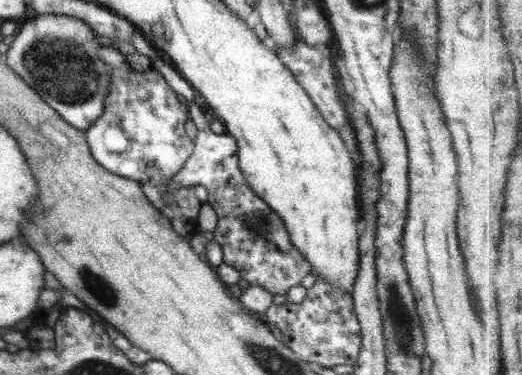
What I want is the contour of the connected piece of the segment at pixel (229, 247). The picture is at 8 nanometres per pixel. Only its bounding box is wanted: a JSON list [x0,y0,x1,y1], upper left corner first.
[150,58,311,296]

